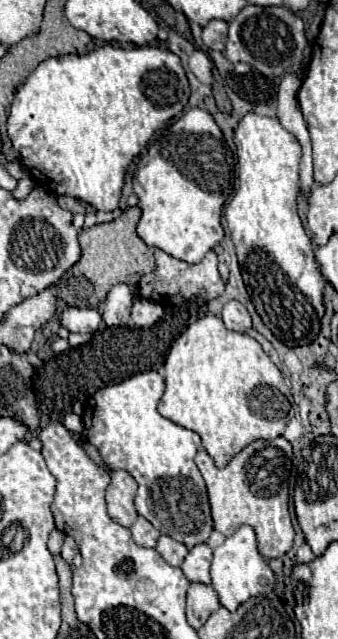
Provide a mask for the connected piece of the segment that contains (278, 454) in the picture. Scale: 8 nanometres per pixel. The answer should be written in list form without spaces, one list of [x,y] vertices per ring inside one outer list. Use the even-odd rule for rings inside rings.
[[[285,438],[257,440],[245,446],[231,458],[225,468],[217,468],[209,454],[199,448],[195,464],[203,474],[209,506],[213,516],[213,528],[225,536],[231,536],[239,526],[247,524],[257,534],[257,550],[263,558],[279,558],[293,546],[293,524],[289,516],[289,472],[291,472],[291,444]]]

